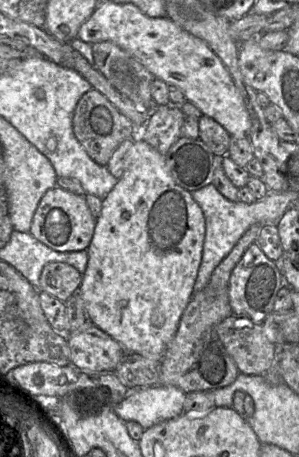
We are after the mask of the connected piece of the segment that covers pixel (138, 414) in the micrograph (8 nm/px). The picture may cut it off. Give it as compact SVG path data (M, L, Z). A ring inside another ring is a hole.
M155 385L131 390L112 410L124 422L135 421L143 429L184 413L186 393L174 386Z

